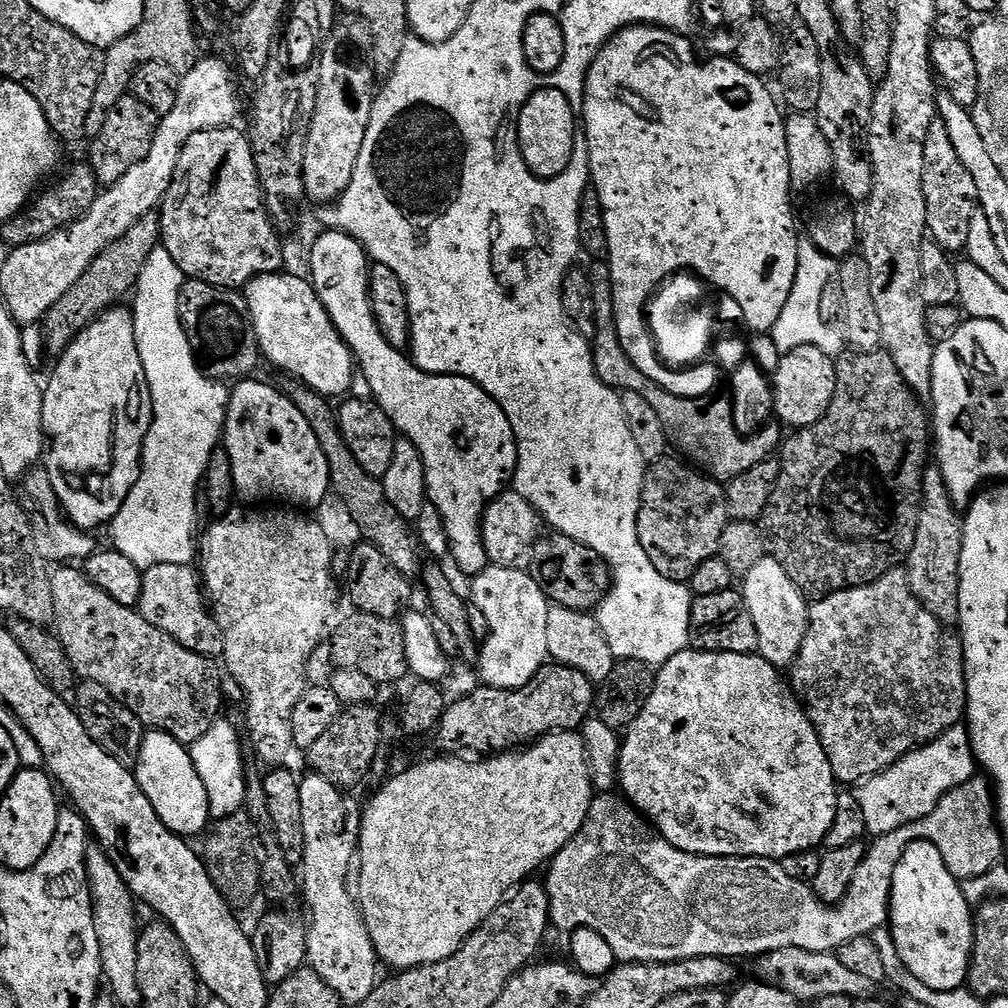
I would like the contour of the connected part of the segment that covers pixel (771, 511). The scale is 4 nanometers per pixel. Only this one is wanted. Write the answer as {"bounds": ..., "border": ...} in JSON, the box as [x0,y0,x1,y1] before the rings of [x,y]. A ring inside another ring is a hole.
{"bounds":[758,351,930,598],"border":[[[857,351],[854,356],[844,354],[836,360],[836,389],[830,402],[828,412],[816,424],[791,433],[792,437],[785,439],[782,451],[779,453],[781,476],[772,492],[770,502],[758,523],[764,531],[766,552],[771,559],[776,560],[790,574],[792,581],[803,590],[805,597],[823,598],[835,592],[844,592],[848,588],[860,588],[864,584],[872,584],[878,578],[885,576],[891,568],[899,568],[907,561],[910,550],[914,546],[914,538],[918,530],[920,503],[922,502],[922,482],[924,469],[930,460],[930,416],[922,405],[921,397],[906,386],[902,374],[898,374],[898,366],[894,366],[894,358],[886,351]]]}

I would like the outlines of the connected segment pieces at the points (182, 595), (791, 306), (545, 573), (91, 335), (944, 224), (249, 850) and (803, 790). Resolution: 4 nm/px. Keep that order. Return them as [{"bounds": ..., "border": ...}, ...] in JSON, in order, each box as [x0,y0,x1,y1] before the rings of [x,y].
[{"bounds":[138,564,224,658],"border":[[[163,564],[143,569],[142,594],[138,610],[150,626],[158,626],[170,638],[174,638],[186,650],[209,658],[224,655],[224,632],[218,630],[218,622],[213,618],[206,603],[206,592],[201,577],[192,564]]]},{"bounds":[770,238,840,358],"border":[[[809,238],[801,239],[798,246],[798,270],[794,274],[794,286],[790,290],[790,298],[786,298],[786,306],[782,306],[782,314],[772,327],[770,335],[774,338],[774,346],[778,346],[781,354],[790,350],[798,350],[798,346],[814,346],[826,355],[836,358],[840,353],[840,340],[828,335],[820,324],[817,304],[824,283],[828,285],[830,278],[837,276],[838,264],[835,259],[828,257],[819,250]]]},{"bounds":[530,535,612,613],"border":[[[548,535],[532,550],[530,571],[534,582],[538,582],[542,594],[546,594],[555,607],[591,613],[599,608],[604,595],[612,588],[611,568],[597,552],[590,550],[590,546],[569,536]]]},{"bounds":[42,306,152,530],"border":[[[117,306],[102,313],[89,328],[78,334],[78,338],[74,338],[74,342],[70,342],[55,364],[52,377],[43,385],[42,426],[46,451],[42,467],[50,474],[50,486],[54,486],[54,494],[65,517],[77,528],[96,530],[92,528],[111,525],[130,490],[134,490],[140,477],[146,434],[152,425],[150,386],[134,338],[131,307]]]},{"bounds":[922,118,980,254],"border":[[[939,118],[928,127],[926,150],[922,150],[922,190],[926,194],[928,236],[935,240],[939,248],[943,248],[949,254],[963,253],[966,237],[970,234],[970,218],[974,218],[974,214],[980,206],[978,186],[974,186],[974,178],[970,178],[970,170],[966,170],[966,166],[962,166],[962,161],[959,160],[958,153],[950,142],[950,134]]]},{"bounds":[202,810,262,906],"border":[[[241,810],[215,821],[214,827],[207,836],[208,841],[205,842],[204,848],[202,847],[204,864],[208,868],[214,886],[218,886],[218,890],[227,898],[229,904],[233,906],[248,904],[255,896],[259,897],[262,885],[260,863],[256,857],[258,829],[248,813]]]},{"bounds":[618,646,838,861],"border":[[[689,646],[674,658],[659,665],[656,685],[638,718],[622,736],[619,759],[618,788],[625,800],[654,825],[657,832],[678,850],[699,856],[757,856],[782,861],[790,854],[811,852],[824,843],[830,826],[834,826],[838,781],[830,766],[830,758],[810,722],[803,704],[796,699],[789,681],[759,654],[730,654],[729,652],[697,652]]]}]

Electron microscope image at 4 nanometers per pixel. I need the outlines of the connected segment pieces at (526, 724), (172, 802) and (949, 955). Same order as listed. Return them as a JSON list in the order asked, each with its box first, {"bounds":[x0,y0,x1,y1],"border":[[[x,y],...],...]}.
[{"bounds":[434,662,597,754],"border":[[[549,662],[541,666],[538,670],[538,674],[534,674],[534,678],[530,678],[530,682],[526,682],[526,686],[514,689],[513,692],[507,692],[506,690],[498,690],[497,688],[486,688],[483,686],[476,686],[473,692],[465,694],[461,700],[456,700],[447,705],[444,710],[444,717],[440,719],[440,727],[436,729],[434,736],[435,739],[440,739],[440,744],[445,748],[445,753],[448,754],[503,754],[509,750],[515,749],[517,746],[527,746],[540,739],[541,736],[551,736],[553,732],[571,732],[579,729],[581,725],[589,717],[593,715],[594,705],[596,703],[597,689],[594,687],[591,680],[586,678],[586,674],[582,674],[578,670],[573,668],[567,668],[561,664],[555,662]]]},{"bounds":[134,730,209,838],"border":[[[155,730],[145,731],[134,771],[142,794],[150,798],[150,806],[154,806],[158,818],[170,831],[177,836],[193,838],[209,827],[206,786],[202,786],[202,778],[198,778],[198,770],[194,770],[191,751],[173,736]]]},{"bounds":[888,840,974,990],"border":[[[919,840],[906,846],[906,854],[902,854],[894,870],[892,907],[888,910],[888,919],[892,937],[906,970],[910,970],[910,974],[914,974],[918,982],[926,982],[930,990],[954,990],[965,987],[968,982],[974,942],[974,908],[973,905],[968,905],[968,900],[960,888],[963,888],[961,881],[956,880],[954,874],[950,874],[946,858],[942,858],[942,850],[938,850],[934,842]]]}]

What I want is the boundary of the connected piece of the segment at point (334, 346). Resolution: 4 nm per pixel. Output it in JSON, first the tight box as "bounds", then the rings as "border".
{"bounds":[242,271,358,398],"border":[[[283,271],[271,272],[256,276],[243,289],[242,295],[250,310],[252,329],[260,343],[260,350],[265,361],[268,360],[276,368],[288,372],[289,377],[295,378],[301,384],[314,390],[319,396],[329,398],[344,398],[351,393],[352,382],[357,379],[358,369],[352,358],[352,351],[338,334],[334,322],[330,322],[330,314],[322,306],[318,294],[312,289],[311,283],[300,276],[284,276]]]}

